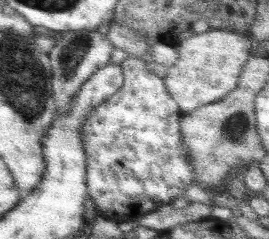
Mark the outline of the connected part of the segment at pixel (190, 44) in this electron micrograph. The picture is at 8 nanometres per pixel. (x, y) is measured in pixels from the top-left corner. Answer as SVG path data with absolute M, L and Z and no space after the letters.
M223 27L195 34L177 45L177 62L163 78L169 95L176 101L181 114L223 99L237 87L243 67L250 59L251 42L242 33Z

